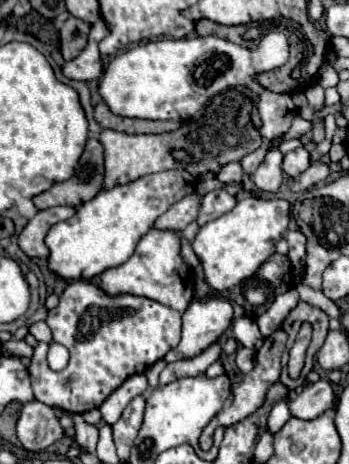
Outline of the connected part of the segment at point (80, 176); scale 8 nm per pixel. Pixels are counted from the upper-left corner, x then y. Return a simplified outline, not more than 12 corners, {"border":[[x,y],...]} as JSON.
{"border":[[88,138],[72,178],[32,198],[36,210],[78,208],[102,190],[104,158]]}

